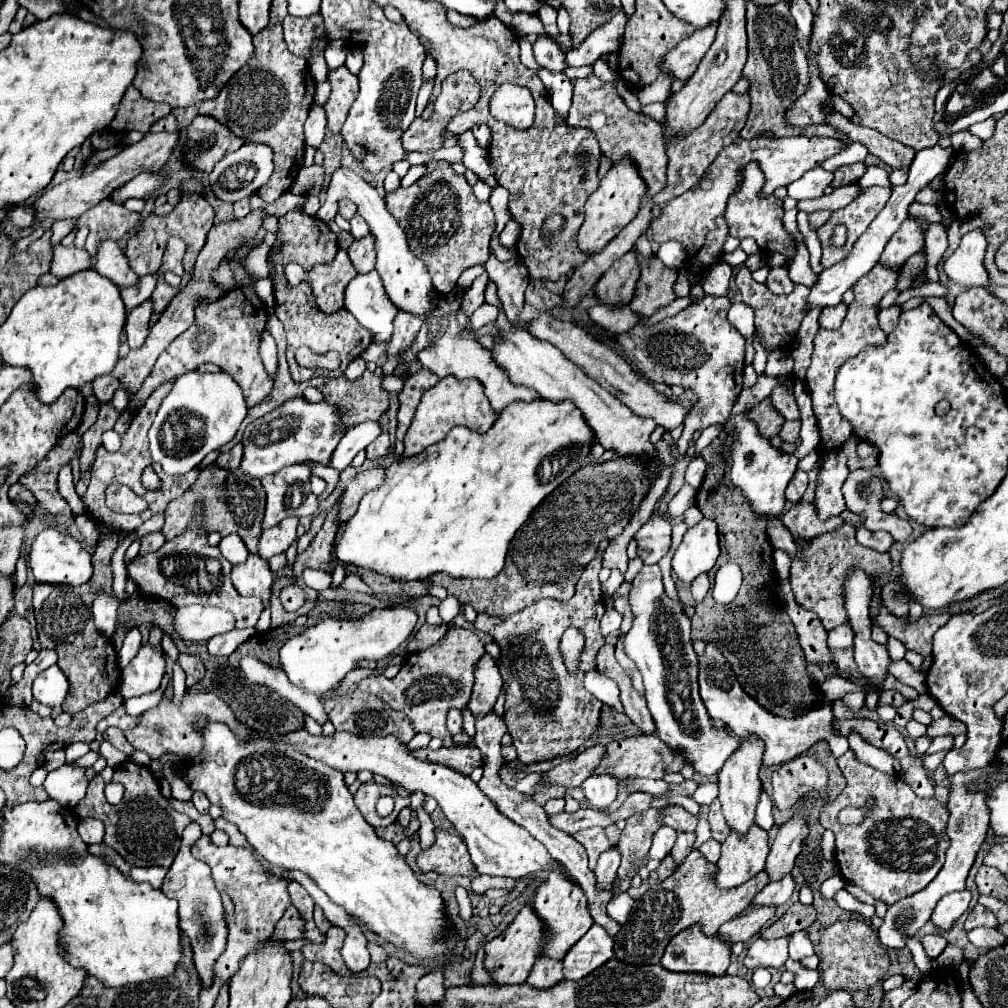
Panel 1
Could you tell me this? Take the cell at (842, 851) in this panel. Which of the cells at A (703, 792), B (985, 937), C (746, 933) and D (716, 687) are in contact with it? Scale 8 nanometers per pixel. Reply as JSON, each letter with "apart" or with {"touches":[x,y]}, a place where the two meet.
{"A":"apart","B":"apart","C":"apart","D":{"touches":[843,753]}}

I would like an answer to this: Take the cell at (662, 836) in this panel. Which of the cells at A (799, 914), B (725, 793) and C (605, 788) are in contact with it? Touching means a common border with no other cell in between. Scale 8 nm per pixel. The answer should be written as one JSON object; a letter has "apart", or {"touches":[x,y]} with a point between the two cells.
{"A":"apart","B":"apart","C":"apart"}

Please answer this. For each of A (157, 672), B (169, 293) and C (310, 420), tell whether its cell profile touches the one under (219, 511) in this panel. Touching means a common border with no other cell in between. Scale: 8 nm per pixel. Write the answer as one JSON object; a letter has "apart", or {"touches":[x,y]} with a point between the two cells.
{"A":"apart","B":"apart","C":{"touches":[248,474]}}

